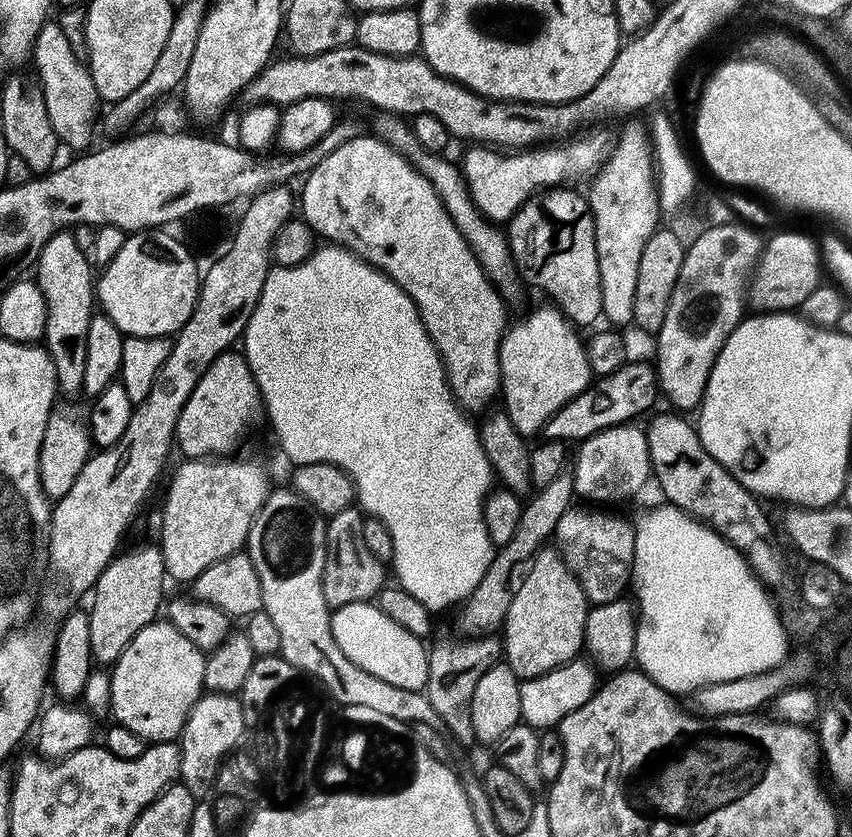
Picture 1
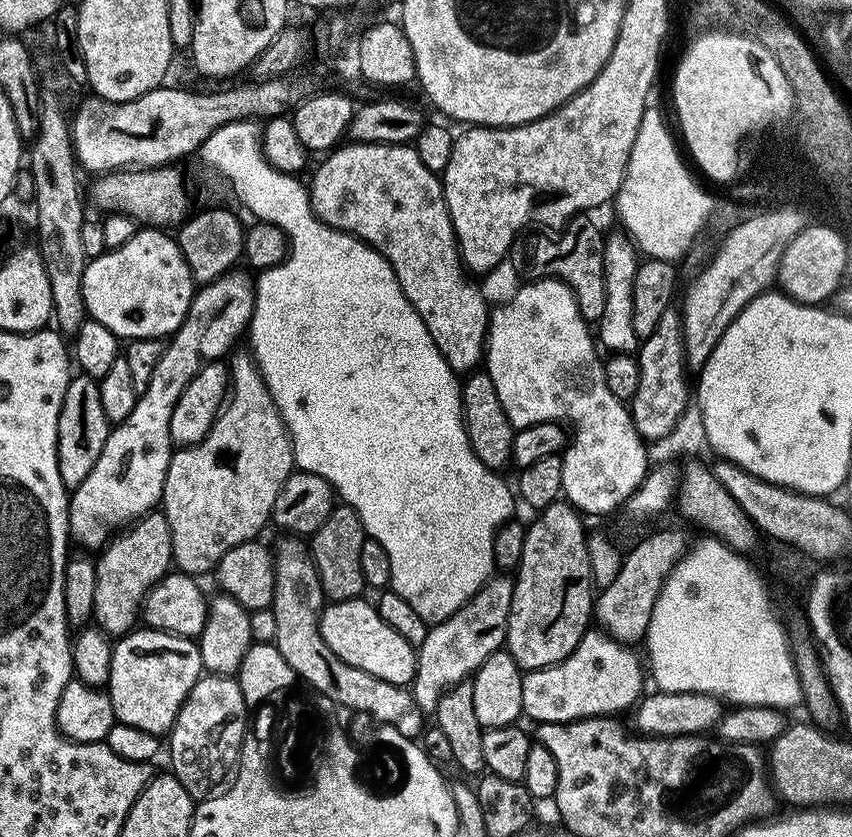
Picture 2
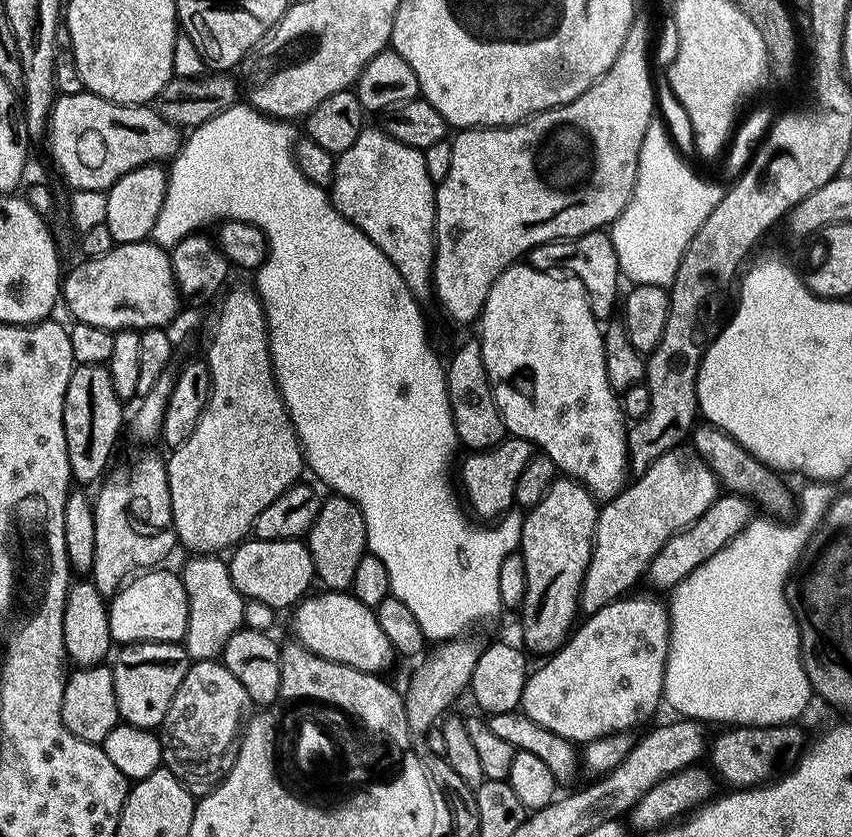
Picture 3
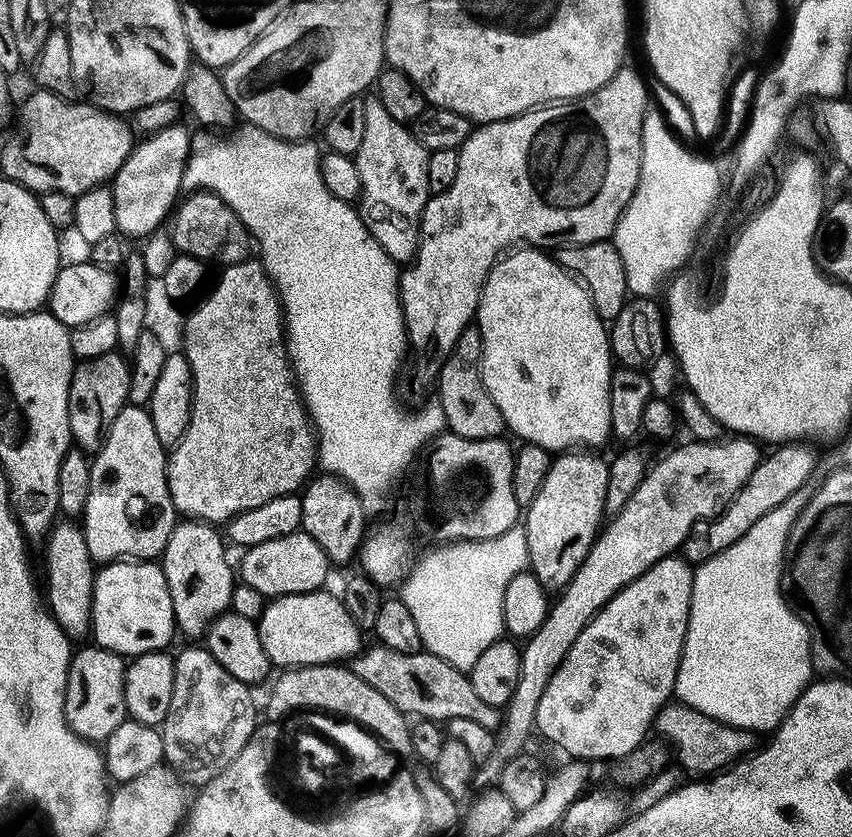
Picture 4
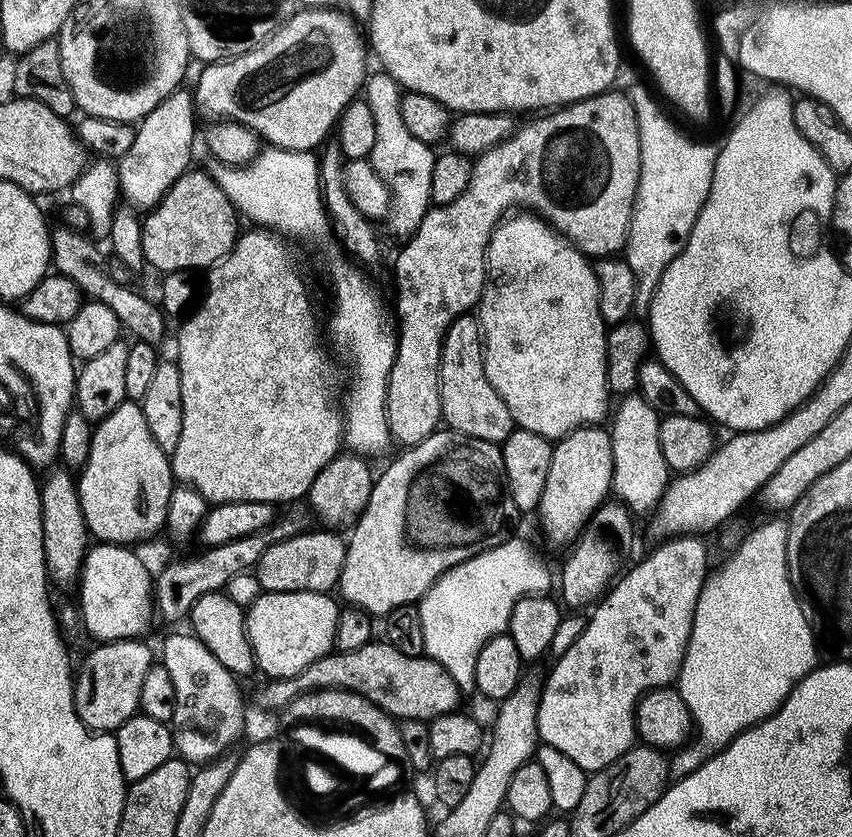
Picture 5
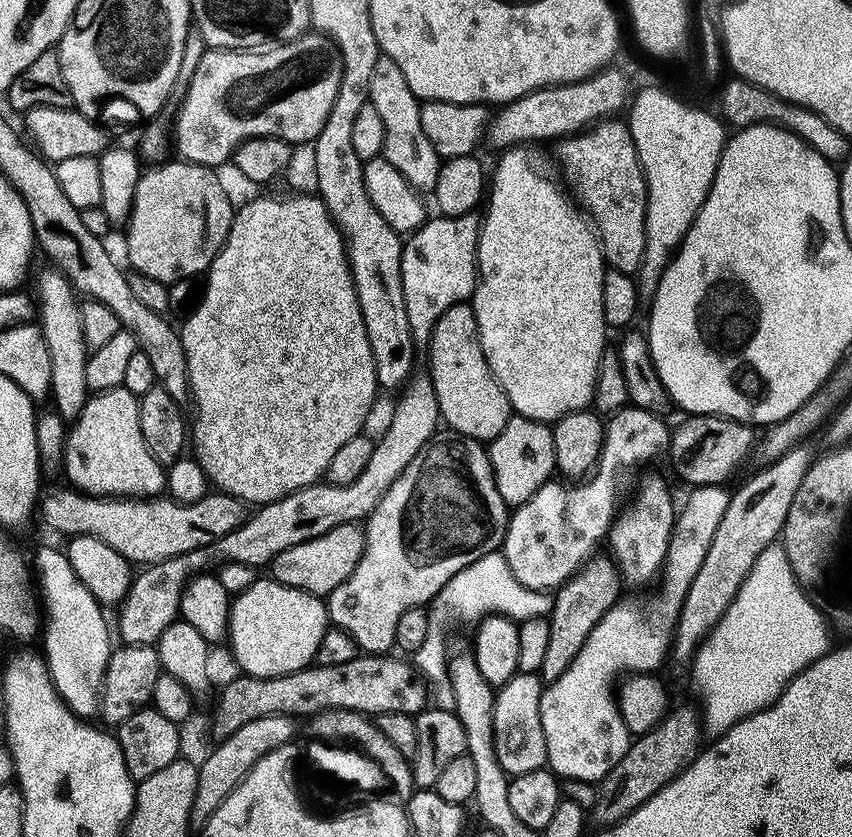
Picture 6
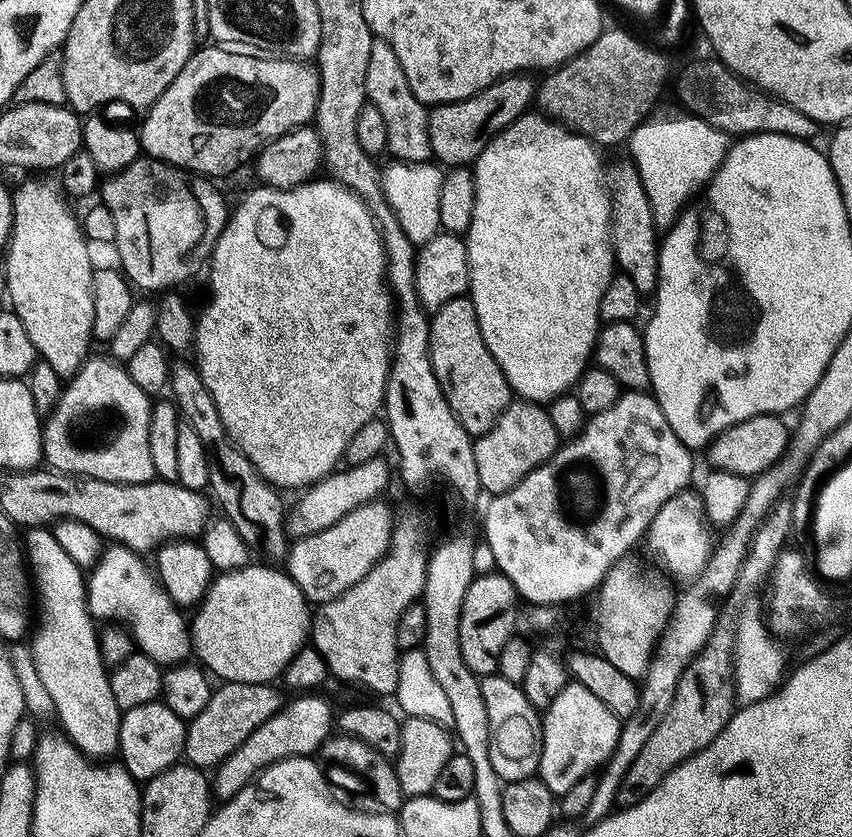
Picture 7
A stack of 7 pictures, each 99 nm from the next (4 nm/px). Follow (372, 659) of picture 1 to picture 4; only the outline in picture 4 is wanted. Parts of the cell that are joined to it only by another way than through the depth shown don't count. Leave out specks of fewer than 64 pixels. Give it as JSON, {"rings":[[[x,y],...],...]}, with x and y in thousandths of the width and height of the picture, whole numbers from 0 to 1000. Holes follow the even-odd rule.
{"rings":[[[385,705],[323,713],[311,725],[303,749],[316,790],[329,800],[404,791],[425,774],[423,750],[406,734],[403,716],[398,711],[388,712]]]}

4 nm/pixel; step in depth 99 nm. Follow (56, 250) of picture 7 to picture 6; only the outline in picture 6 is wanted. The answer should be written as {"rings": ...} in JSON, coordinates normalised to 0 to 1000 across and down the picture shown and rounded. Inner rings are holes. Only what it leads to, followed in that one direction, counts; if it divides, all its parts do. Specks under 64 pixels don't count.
{"rings":[[[69,323],[60,324],[49,326],[47,336],[42,339],[45,391],[59,418],[59,459],[61,461],[59,478],[66,481],[62,483],[63,491],[76,504],[83,504],[92,499],[106,472],[106,466],[101,461],[101,432],[106,417],[101,413],[96,399],[95,360],[85,341],[80,338],[79,330]]]}

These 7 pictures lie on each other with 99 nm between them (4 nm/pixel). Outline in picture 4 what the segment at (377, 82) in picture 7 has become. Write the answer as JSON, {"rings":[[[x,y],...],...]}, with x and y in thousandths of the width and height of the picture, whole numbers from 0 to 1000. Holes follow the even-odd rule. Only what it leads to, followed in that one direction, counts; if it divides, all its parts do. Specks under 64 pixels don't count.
{"rings":[[[445,117],[435,118],[427,119],[430,152],[425,174],[420,174],[415,188],[423,214],[420,252],[444,294],[448,294],[466,317],[474,318],[488,309],[493,262],[505,238],[501,220],[504,183],[495,170],[491,170],[480,149],[459,139]]]}

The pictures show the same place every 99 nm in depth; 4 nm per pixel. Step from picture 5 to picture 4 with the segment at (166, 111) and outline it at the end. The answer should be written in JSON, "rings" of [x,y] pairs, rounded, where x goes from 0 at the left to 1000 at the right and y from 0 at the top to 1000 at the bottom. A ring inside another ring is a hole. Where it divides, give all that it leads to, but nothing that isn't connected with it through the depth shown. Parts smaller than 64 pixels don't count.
{"rings":[[[215,147],[202,148],[190,157],[177,159],[168,166],[169,170],[164,171],[163,168],[150,185],[148,194],[133,210],[129,226],[133,232],[134,260],[136,275],[144,283],[170,286],[191,269],[189,268],[191,263],[194,266],[207,246],[215,226],[217,195],[224,177],[224,157],[221,158],[216,152]]]}

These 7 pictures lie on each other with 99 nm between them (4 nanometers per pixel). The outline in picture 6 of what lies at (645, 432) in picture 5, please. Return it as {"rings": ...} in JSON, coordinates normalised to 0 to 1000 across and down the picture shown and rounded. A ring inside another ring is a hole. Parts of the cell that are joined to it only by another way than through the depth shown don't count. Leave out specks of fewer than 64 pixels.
{"rings":[[[761,569],[751,578],[746,594],[731,603],[730,611],[718,625],[711,642],[712,654],[734,694],[742,698],[761,698],[776,687],[782,657],[786,652],[789,630],[796,611],[795,599],[789,599],[789,588],[775,569]]]}

